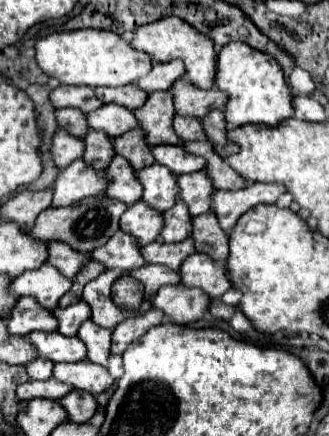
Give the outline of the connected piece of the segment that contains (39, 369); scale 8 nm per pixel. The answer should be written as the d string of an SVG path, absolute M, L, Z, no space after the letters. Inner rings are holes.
M37 357L37 359L33 359L29 365L27 365L27 373L29 373L29 377L31 379L41 379L41 381L45 381L45 379L51 379L53 377L53 361L49 361L49 359L41 359L41 357Z

